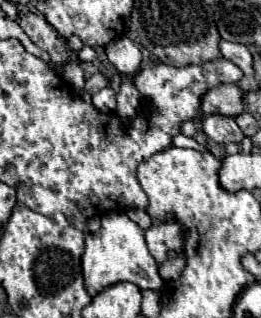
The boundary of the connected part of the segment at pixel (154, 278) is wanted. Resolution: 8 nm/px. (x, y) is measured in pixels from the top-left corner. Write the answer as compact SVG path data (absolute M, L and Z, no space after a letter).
M107 212L101 216L101 228L95 234L85 236L85 252L81 258L81 270L85 278L85 288L91 296L99 294L103 288L117 282L133 282L141 290L161 290L163 280L155 258L149 254L143 228L127 218L125 212Z

